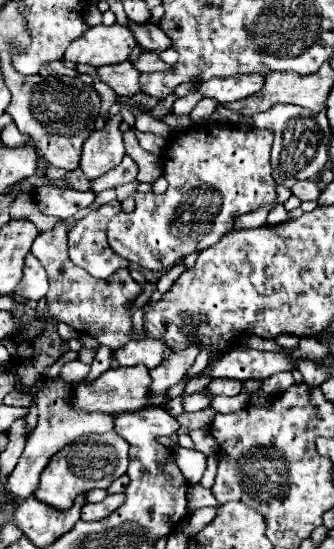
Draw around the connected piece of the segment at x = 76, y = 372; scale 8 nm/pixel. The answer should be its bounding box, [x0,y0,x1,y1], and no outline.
[60,360,90,384]

